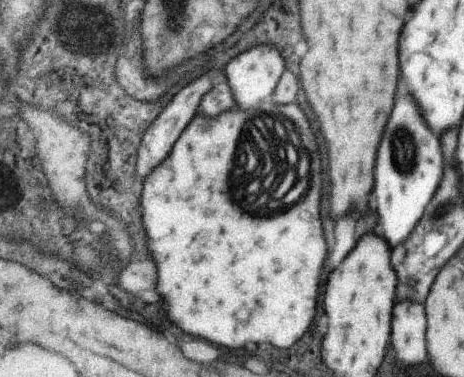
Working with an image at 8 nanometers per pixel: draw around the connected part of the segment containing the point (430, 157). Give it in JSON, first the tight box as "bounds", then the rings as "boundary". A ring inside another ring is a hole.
{"bounds":[377,94,444,246],"boundary":[[[411,94],[397,96],[397,108],[393,108],[393,120],[389,120],[389,132],[385,132],[385,144],[381,144],[381,160],[377,160],[377,216],[379,230],[389,244],[400,246],[412,233],[425,207],[441,182],[444,158],[439,148],[439,138],[423,120],[417,102]],[[401,186],[401,190],[393,190]]]}

